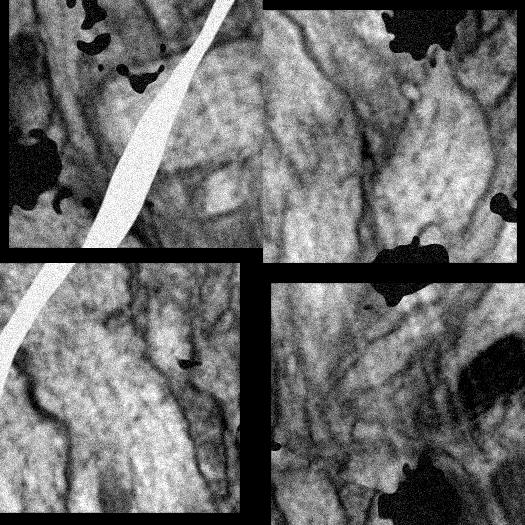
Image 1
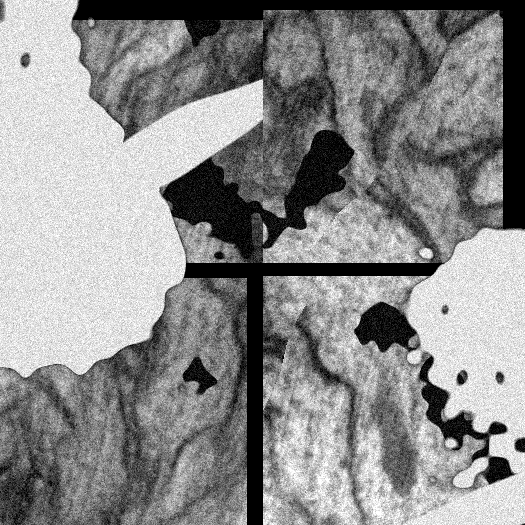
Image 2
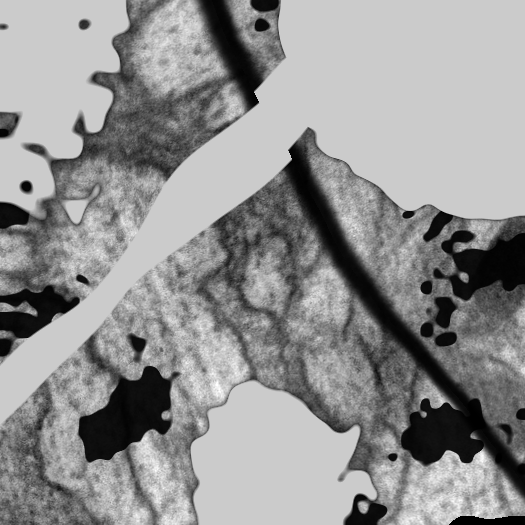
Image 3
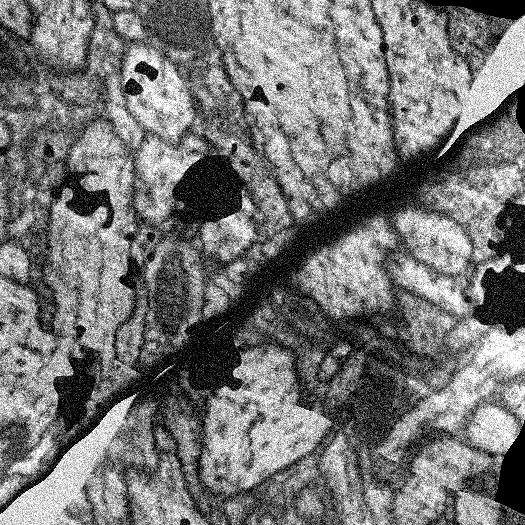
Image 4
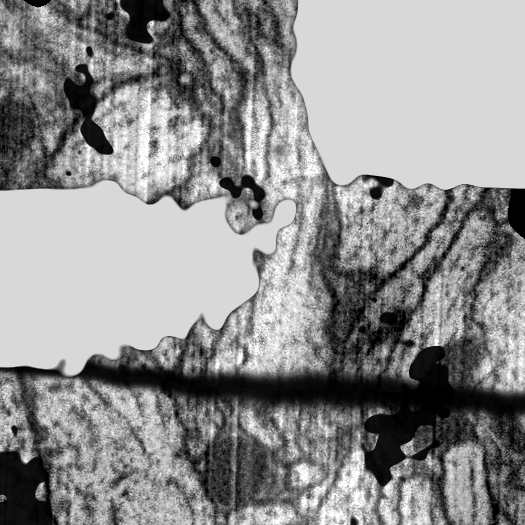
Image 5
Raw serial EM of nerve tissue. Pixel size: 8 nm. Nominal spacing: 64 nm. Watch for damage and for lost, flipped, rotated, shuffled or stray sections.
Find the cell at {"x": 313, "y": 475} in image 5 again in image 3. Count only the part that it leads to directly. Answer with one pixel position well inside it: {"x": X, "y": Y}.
{"x": 386, "y": 471}

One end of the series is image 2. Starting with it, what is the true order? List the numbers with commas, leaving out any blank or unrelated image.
2, 1, 3, 4, 5

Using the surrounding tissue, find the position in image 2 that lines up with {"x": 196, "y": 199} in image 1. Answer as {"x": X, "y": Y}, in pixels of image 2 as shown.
{"x": 463, "y": 191}

